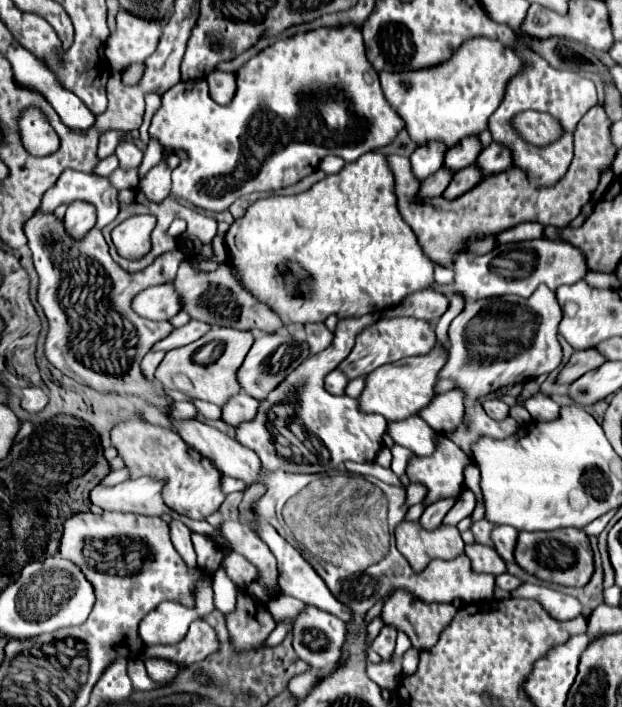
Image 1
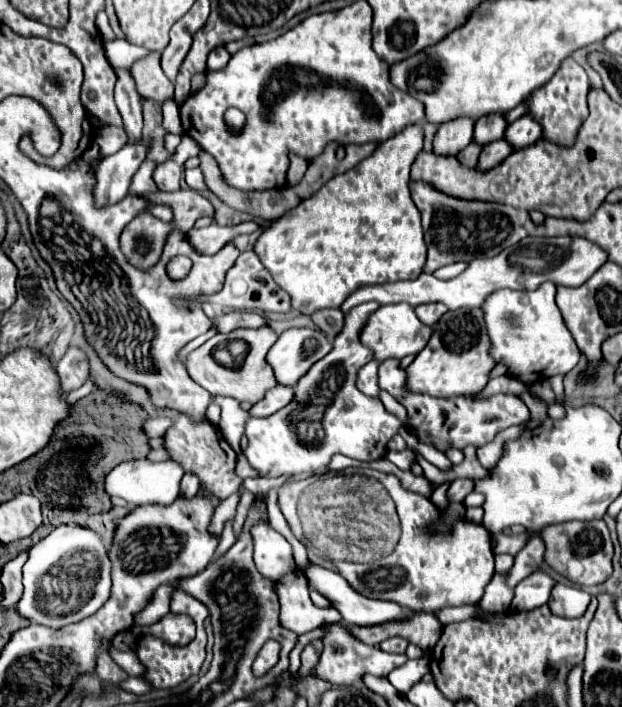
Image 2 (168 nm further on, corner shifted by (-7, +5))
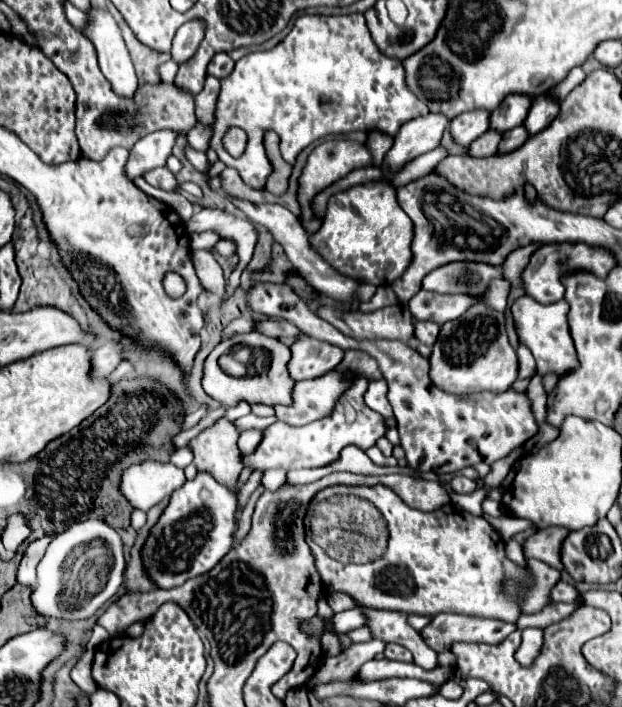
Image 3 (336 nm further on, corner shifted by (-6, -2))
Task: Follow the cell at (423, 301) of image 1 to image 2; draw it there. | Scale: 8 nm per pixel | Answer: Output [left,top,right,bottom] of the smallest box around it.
[415,303,447,327]

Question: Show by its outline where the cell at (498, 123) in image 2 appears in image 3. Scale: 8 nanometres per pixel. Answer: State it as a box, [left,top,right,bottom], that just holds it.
[490,96,532,132]

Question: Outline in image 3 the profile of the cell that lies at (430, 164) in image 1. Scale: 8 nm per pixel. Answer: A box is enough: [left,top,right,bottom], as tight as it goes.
[450,110,490,146]

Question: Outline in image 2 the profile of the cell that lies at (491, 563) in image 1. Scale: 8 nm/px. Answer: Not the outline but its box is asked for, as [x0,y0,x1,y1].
[491,533,527,557]

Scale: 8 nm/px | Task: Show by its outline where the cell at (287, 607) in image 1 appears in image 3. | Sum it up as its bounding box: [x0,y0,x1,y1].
[328,592,356,612]

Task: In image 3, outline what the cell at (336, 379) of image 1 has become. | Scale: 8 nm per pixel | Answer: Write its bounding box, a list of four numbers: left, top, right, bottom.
[364,378,394,420]

